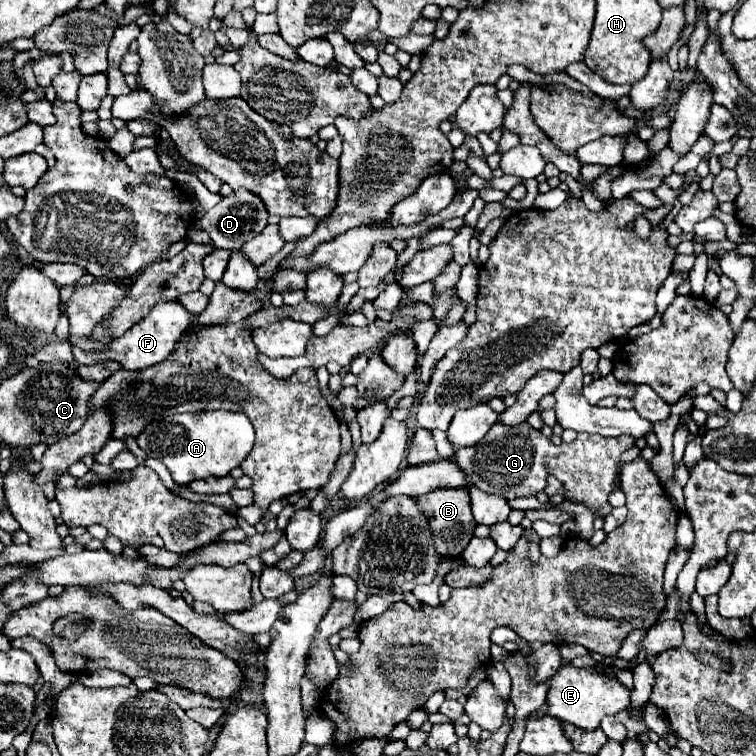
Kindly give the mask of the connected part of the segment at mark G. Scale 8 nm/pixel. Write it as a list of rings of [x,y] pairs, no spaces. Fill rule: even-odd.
[[[495,424],[487,432],[485,440],[467,448],[457,448],[455,460],[473,480],[473,484],[487,494],[499,494],[507,500],[529,498],[545,490],[545,476],[553,474],[564,485],[571,502],[585,504],[607,516],[609,510],[613,510],[613,506],[609,504],[609,494],[617,488],[621,454],[633,444],[633,436],[603,438],[599,434],[577,434],[573,442],[555,446],[549,438],[545,438],[529,424]]]

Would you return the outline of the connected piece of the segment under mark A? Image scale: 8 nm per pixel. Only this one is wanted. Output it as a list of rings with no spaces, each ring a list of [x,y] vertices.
[[[195,412],[195,414],[173,414],[159,422],[159,426],[147,426],[137,444],[147,456],[161,460],[177,484],[189,484],[193,480],[205,480],[209,476],[227,476],[239,466],[251,452],[255,442],[255,430],[251,420],[243,412]]]

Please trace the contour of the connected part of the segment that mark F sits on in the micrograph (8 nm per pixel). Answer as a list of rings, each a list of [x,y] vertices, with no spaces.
[[[161,302],[161,304],[155,304],[151,312],[145,318],[141,318],[131,330],[127,330],[121,338],[109,342],[109,346],[105,346],[103,352],[95,354],[95,352],[85,352],[81,348],[73,348],[73,356],[79,364],[99,364],[105,360],[115,360],[125,370],[143,370],[147,366],[163,362],[171,354],[173,344],[189,328],[191,320],[193,316],[185,308],[181,308],[179,302]]]

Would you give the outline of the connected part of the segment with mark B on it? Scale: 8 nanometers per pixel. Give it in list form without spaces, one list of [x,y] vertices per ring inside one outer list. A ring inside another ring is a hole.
[[[439,488],[433,492],[427,492],[425,496],[415,498],[417,506],[427,514],[427,522],[433,534],[433,542],[437,548],[437,554],[441,560],[449,558],[459,558],[469,540],[473,538],[473,530],[477,522],[473,520],[471,514],[471,504],[469,504],[469,492],[467,488]]]

